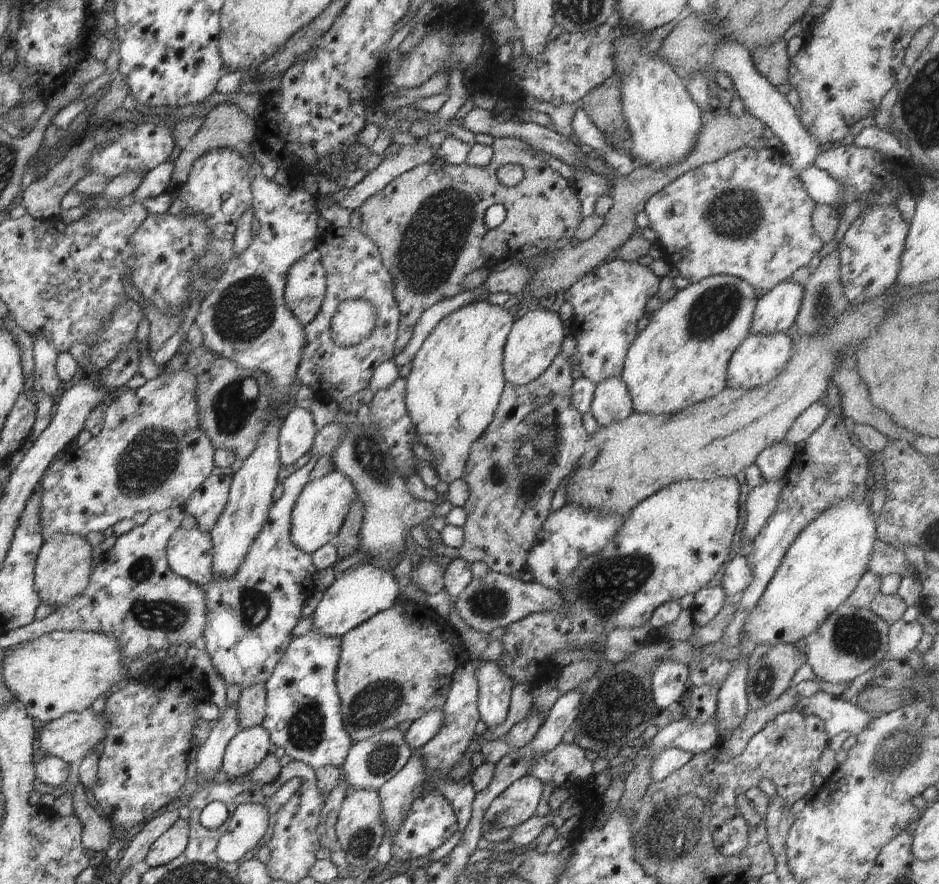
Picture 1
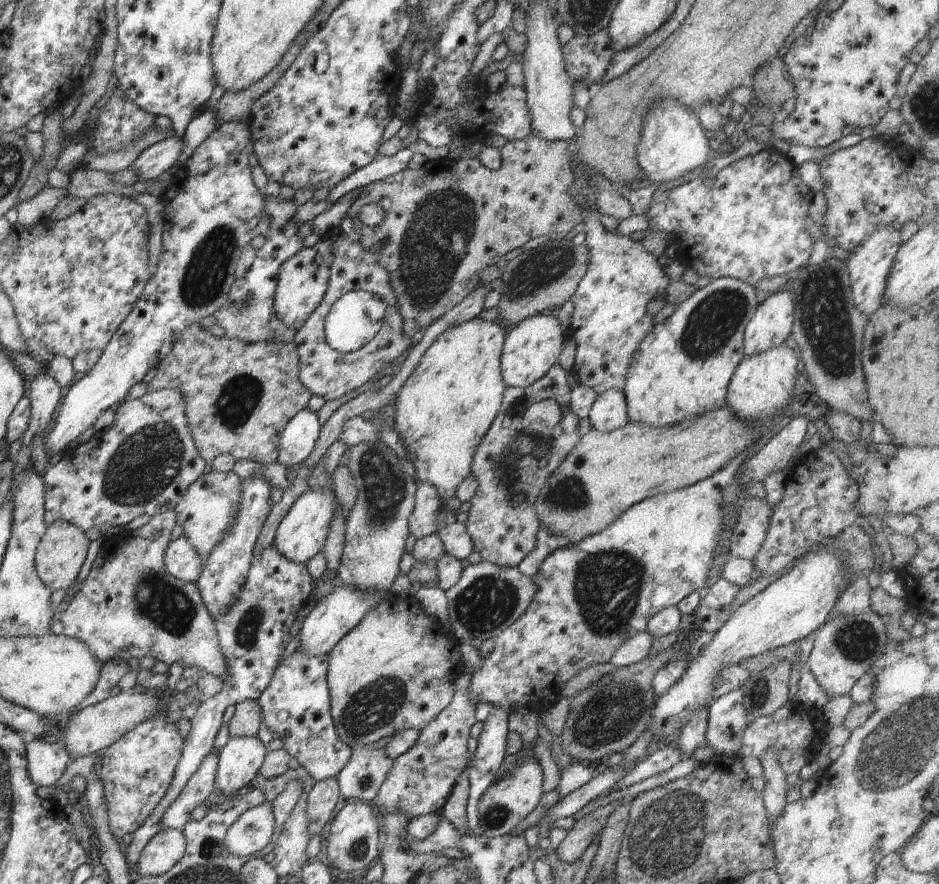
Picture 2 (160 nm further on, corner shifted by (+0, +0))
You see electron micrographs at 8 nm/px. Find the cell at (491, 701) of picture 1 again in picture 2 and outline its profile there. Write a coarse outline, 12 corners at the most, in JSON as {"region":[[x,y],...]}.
{"region":[[494,707],[469,760],[469,832],[481,837],[478,804],[506,756],[508,712]]}

